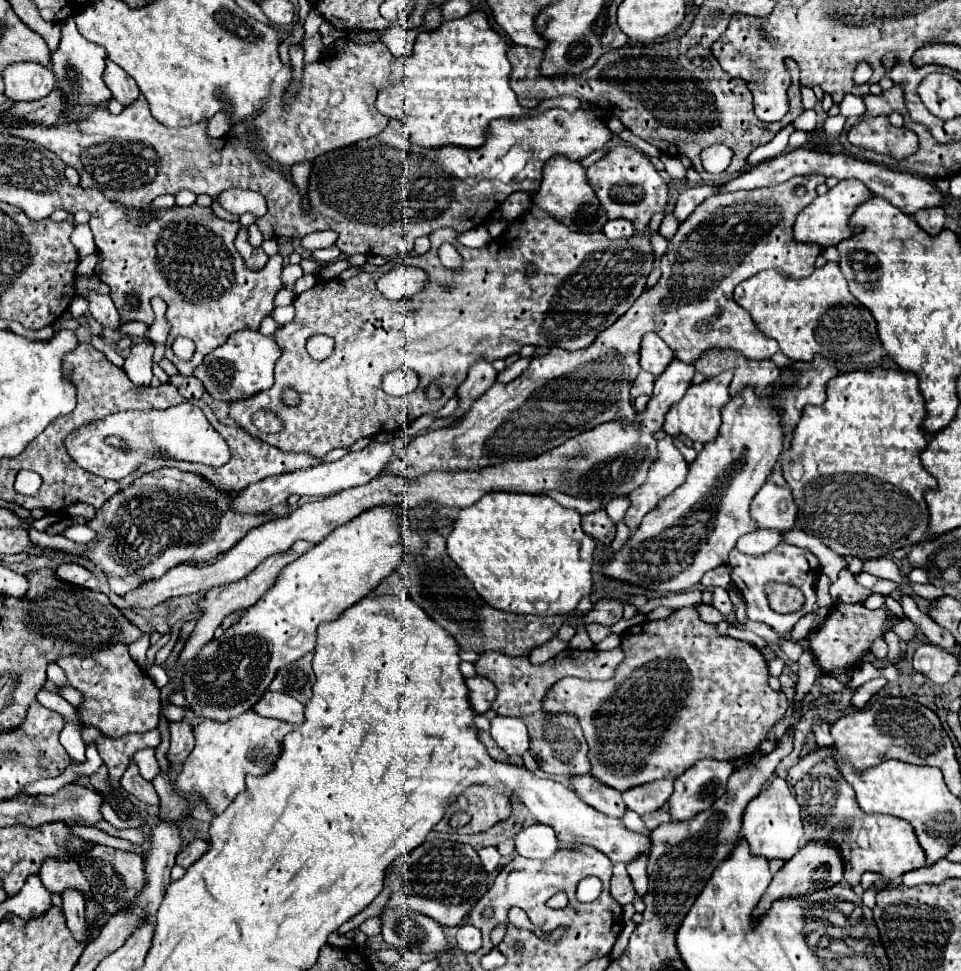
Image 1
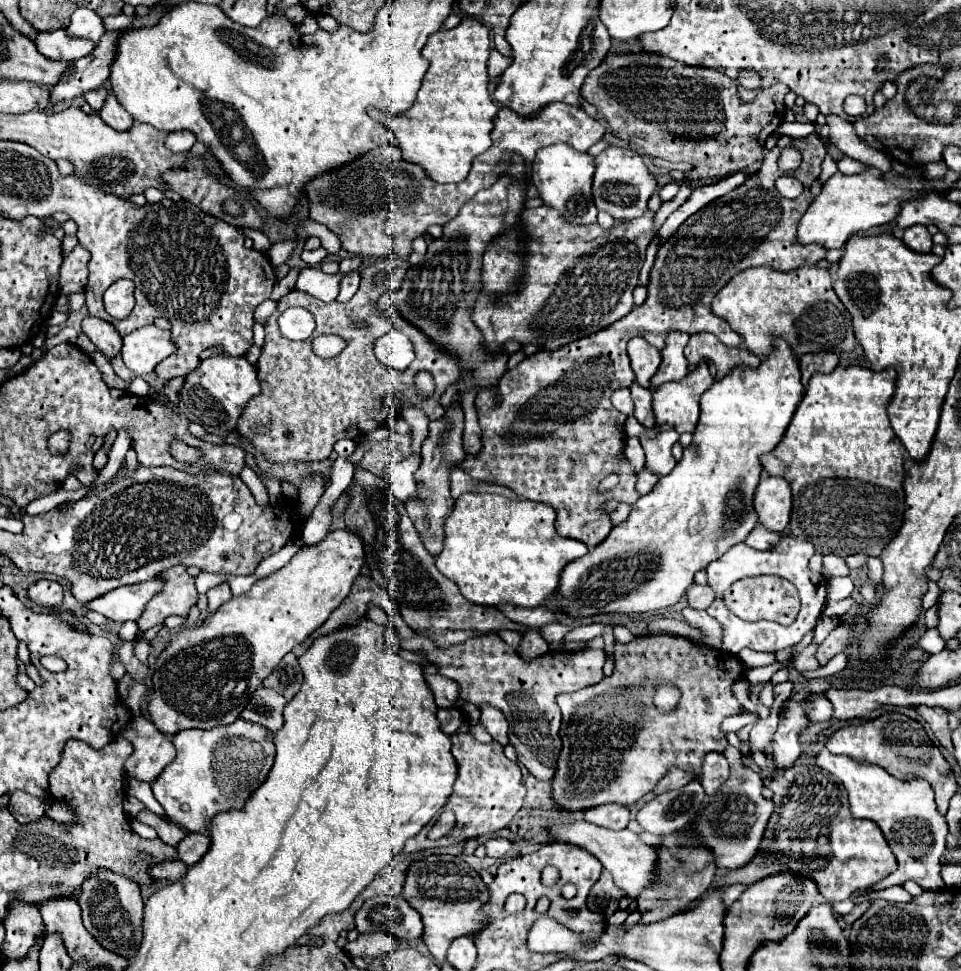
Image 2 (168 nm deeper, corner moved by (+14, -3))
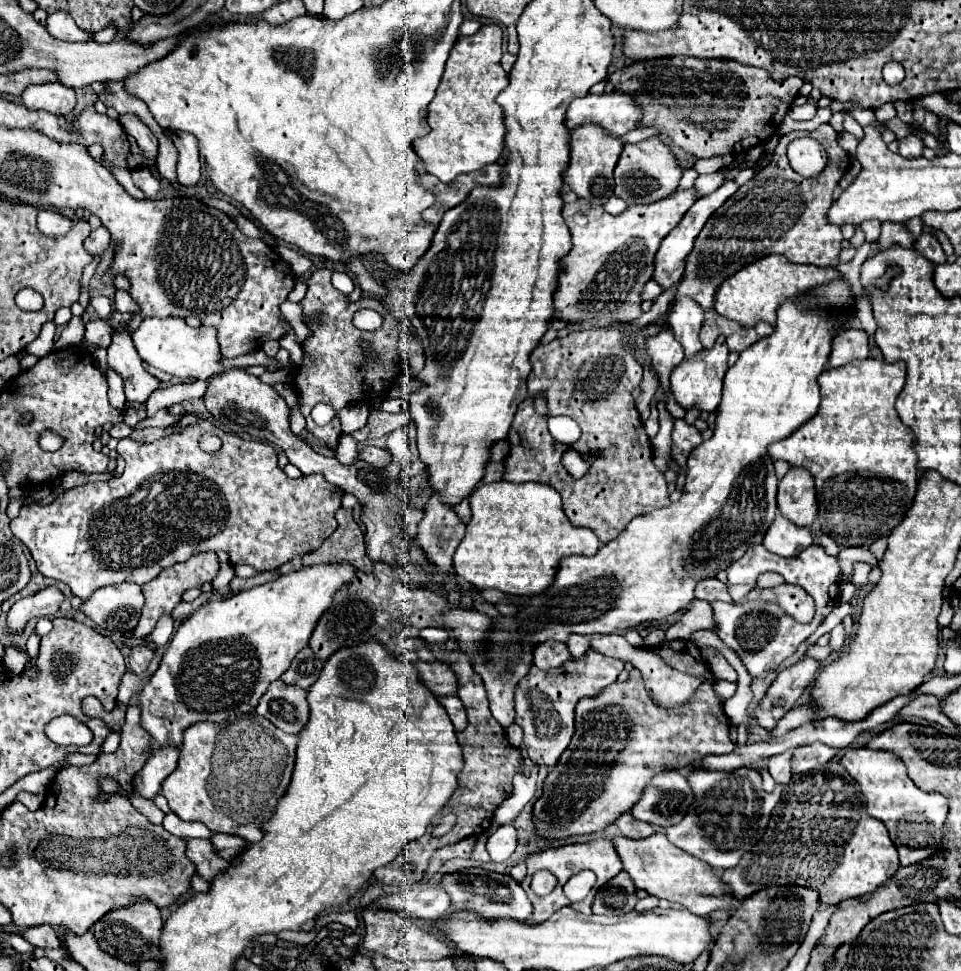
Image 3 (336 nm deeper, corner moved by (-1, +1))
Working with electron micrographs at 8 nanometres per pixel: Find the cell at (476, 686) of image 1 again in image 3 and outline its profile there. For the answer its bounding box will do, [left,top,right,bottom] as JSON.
[415,662,455,696]

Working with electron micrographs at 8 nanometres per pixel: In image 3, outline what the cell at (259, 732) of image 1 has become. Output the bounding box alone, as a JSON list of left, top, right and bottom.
[161,712,297,842]

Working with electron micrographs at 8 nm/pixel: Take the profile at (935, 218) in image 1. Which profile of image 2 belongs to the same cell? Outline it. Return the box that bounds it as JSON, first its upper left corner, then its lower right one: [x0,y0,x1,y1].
[902,224,932,252]

